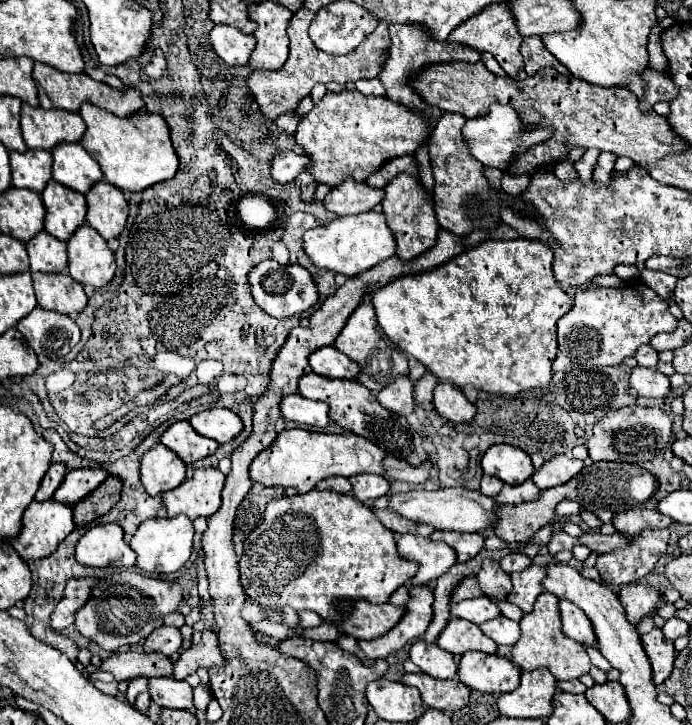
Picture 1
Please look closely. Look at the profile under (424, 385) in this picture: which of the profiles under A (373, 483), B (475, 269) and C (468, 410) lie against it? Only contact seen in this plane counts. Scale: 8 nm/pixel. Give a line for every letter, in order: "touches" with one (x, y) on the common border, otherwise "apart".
A: apart
B: touches (433, 375)
C: touches (432, 394)

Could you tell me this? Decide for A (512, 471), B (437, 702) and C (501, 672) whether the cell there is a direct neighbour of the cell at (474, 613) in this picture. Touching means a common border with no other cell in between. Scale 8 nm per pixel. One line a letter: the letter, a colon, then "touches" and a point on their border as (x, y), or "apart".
A: apart
B: apart
C: apart

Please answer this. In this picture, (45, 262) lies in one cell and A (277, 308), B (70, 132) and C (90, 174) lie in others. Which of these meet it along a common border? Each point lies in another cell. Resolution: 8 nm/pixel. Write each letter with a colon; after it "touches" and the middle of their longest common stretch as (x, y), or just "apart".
A: apart
B: apart
C: apart

